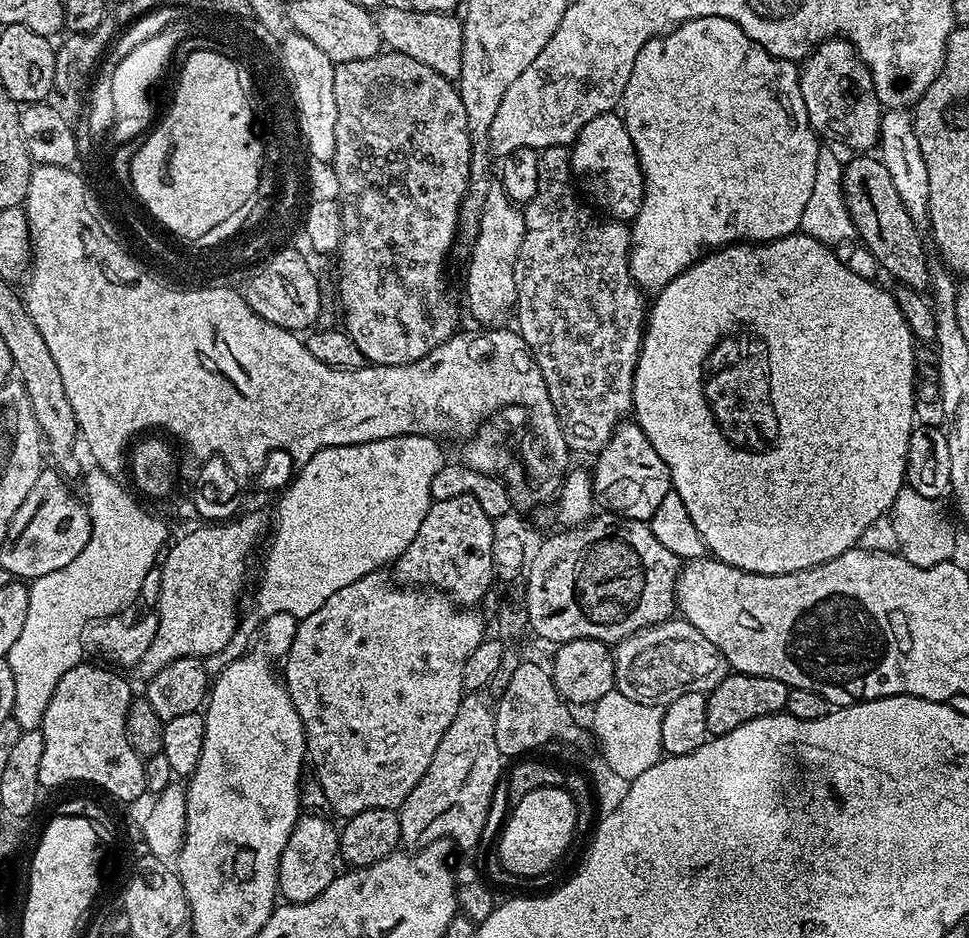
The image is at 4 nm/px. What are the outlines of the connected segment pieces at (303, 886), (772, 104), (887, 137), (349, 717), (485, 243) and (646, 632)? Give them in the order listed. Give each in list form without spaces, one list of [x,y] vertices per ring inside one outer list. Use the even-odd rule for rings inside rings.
[[[304,814],[296,821],[294,830],[286,842],[286,850],[282,850],[282,858],[278,862],[276,887],[279,895],[287,903],[310,902],[321,896],[330,886],[330,882],[334,882],[342,864],[342,857],[340,834],[337,825],[332,825],[330,820],[320,814]]]
[[[707,16],[694,18],[685,24],[678,25],[663,36],[648,40],[642,50],[638,50],[638,58],[634,58],[634,70],[630,70],[630,82],[626,82],[622,101],[624,125],[630,134],[630,142],[634,142],[634,150],[640,159],[640,169],[644,175],[644,197],[635,220],[630,224],[632,250],[628,253],[628,269],[632,280],[645,293],[661,292],[682,270],[701,259],[709,250],[722,248],[741,242],[759,242],[769,244],[783,236],[793,235],[802,222],[802,210],[806,210],[806,202],[810,198],[810,190],[814,186],[814,169],[818,167],[818,154],[822,147],[812,124],[806,114],[806,102],[802,102],[800,89],[800,69],[791,60],[783,60],[772,56],[758,42],[754,42],[730,18]]]
[[[889,108],[880,117],[880,138],[878,141],[878,159],[890,174],[906,214],[914,222],[921,234],[930,229],[930,173],[926,171],[926,161],[922,158],[922,146],[918,146],[918,134],[911,111],[902,108]]]
[[[377,570],[358,578],[358,582],[350,582],[350,586],[342,586],[342,590],[338,590],[338,594],[330,594],[330,598],[326,598],[326,602],[322,602],[314,614],[303,617],[297,623],[288,655],[282,661],[284,687],[294,702],[294,710],[298,710],[298,718],[302,718],[306,752],[311,767],[312,764],[316,767],[314,777],[325,791],[332,812],[340,815],[340,818],[362,814],[362,810],[367,808],[399,809],[410,790],[418,786],[422,774],[426,774],[434,758],[434,750],[438,750],[438,742],[442,742],[442,734],[446,734],[450,722],[454,722],[454,714],[458,714],[458,706],[466,695],[462,682],[466,658],[470,658],[472,651],[486,639],[484,620],[476,610],[468,606],[457,606],[451,595],[443,590],[432,586],[401,586],[391,579],[388,581],[384,574]]]
[[[489,187],[486,194],[486,206],[482,206],[482,222],[478,222],[478,238],[472,243],[468,260],[468,277],[464,280],[464,300],[468,303],[468,312],[477,320],[477,325],[485,329],[499,328],[513,319],[516,307],[516,287],[514,286],[514,266],[518,262],[518,250],[522,250],[522,238],[526,234],[526,222],[521,205],[515,204],[504,189]]]
[[[683,618],[638,630],[615,645],[615,689],[633,702],[666,705],[687,692],[713,692],[730,674],[722,650]]]

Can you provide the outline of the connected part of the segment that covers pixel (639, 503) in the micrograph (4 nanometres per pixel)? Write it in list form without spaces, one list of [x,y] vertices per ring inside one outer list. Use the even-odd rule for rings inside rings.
[[[622,422],[614,430],[614,434],[610,438],[610,442],[606,442],[606,446],[602,451],[595,453],[594,460],[596,465],[590,468],[592,478],[592,495],[598,501],[601,509],[607,510],[609,513],[617,516],[624,516],[627,520],[651,521],[654,510],[658,510],[658,506],[662,503],[662,498],[666,498],[666,494],[672,491],[672,479],[666,470],[666,462],[662,462],[662,458],[658,458],[658,450],[654,450],[654,446],[650,446],[650,438],[646,438],[646,434],[642,434],[642,430],[635,422]]]

